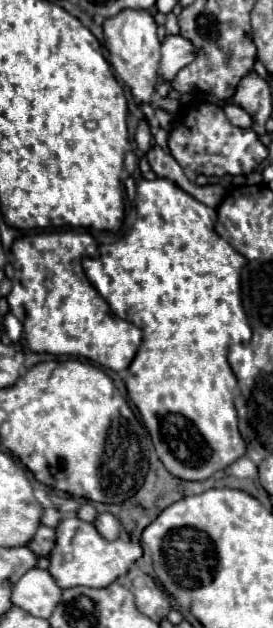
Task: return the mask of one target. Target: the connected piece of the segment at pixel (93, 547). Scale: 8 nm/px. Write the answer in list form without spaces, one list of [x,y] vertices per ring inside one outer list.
[[[65,516],[55,526],[55,546],[49,554],[49,574],[61,588],[89,586],[103,588],[115,582],[119,576],[127,574],[133,562],[143,554],[141,544],[133,542],[129,536],[107,542],[99,536],[93,524],[79,520],[77,516]]]

